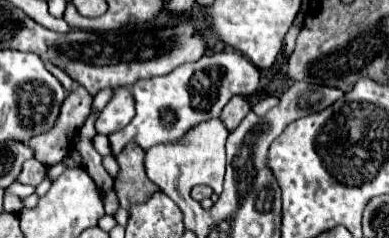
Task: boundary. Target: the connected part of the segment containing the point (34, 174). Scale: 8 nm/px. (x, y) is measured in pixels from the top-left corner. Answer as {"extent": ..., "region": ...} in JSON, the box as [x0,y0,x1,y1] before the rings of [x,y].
{"extent":[17,159,47,185],"region":[[[29,159],[29,161],[25,161],[23,171],[17,181],[27,183],[27,185],[39,185],[41,179],[45,177],[45,173],[47,173],[47,167],[43,163],[39,163],[37,159]]]}

